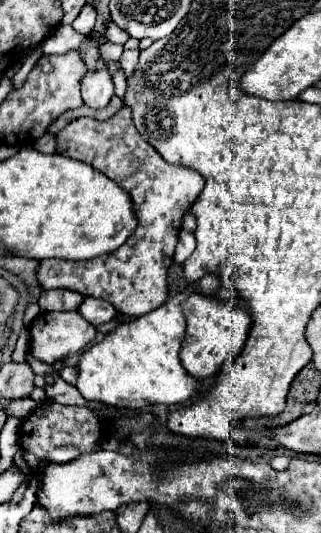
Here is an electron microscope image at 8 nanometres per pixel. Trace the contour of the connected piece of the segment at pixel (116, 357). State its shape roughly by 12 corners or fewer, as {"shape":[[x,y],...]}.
{"shape":[[182,302],[120,324],[76,364],[86,400],[186,402]]}

